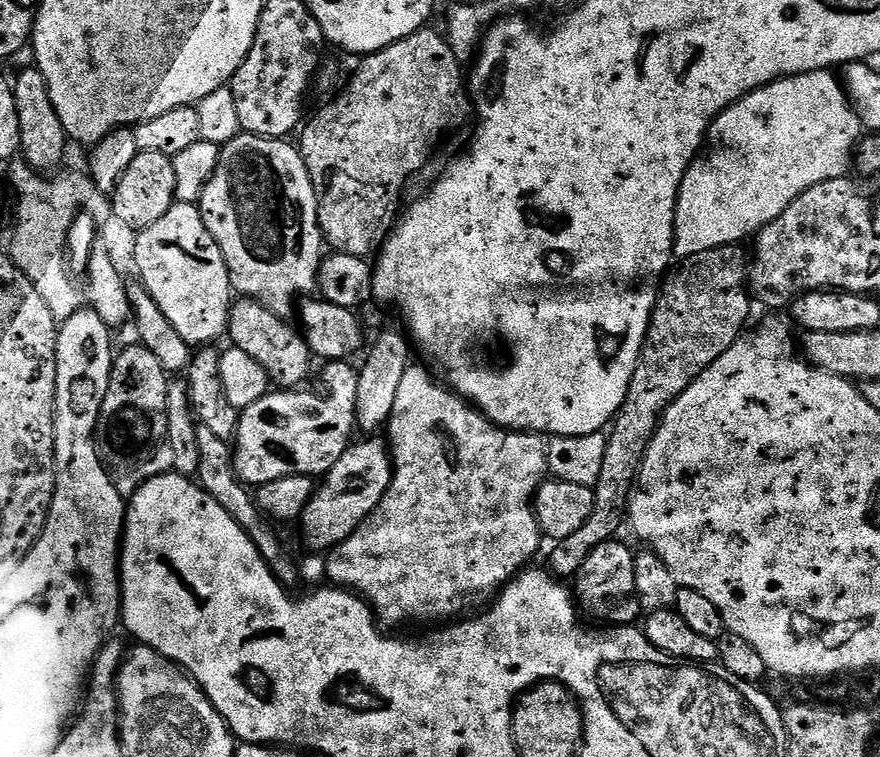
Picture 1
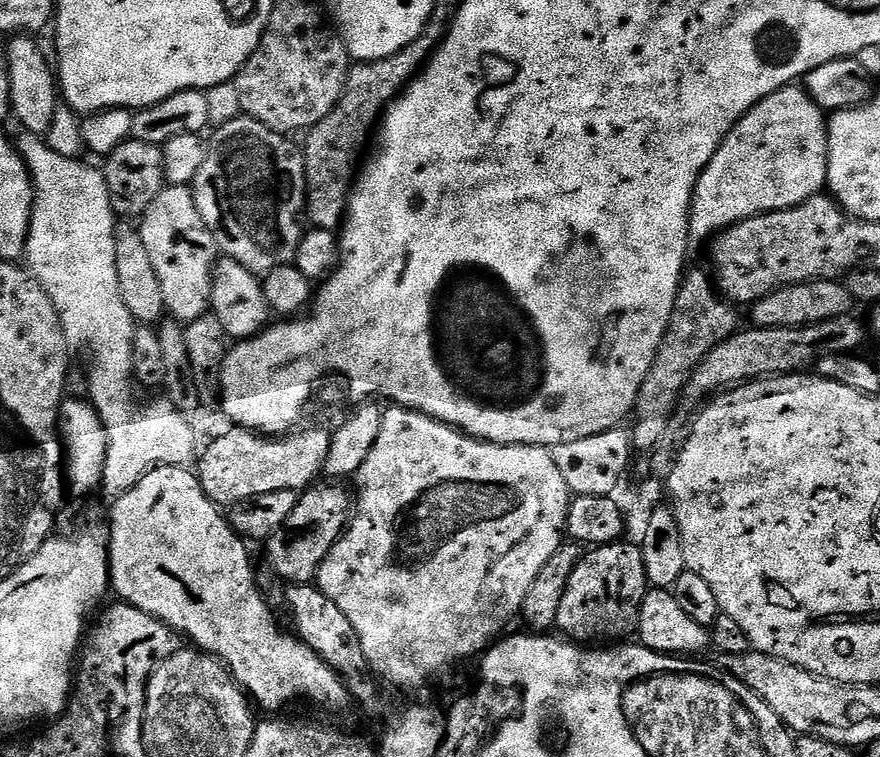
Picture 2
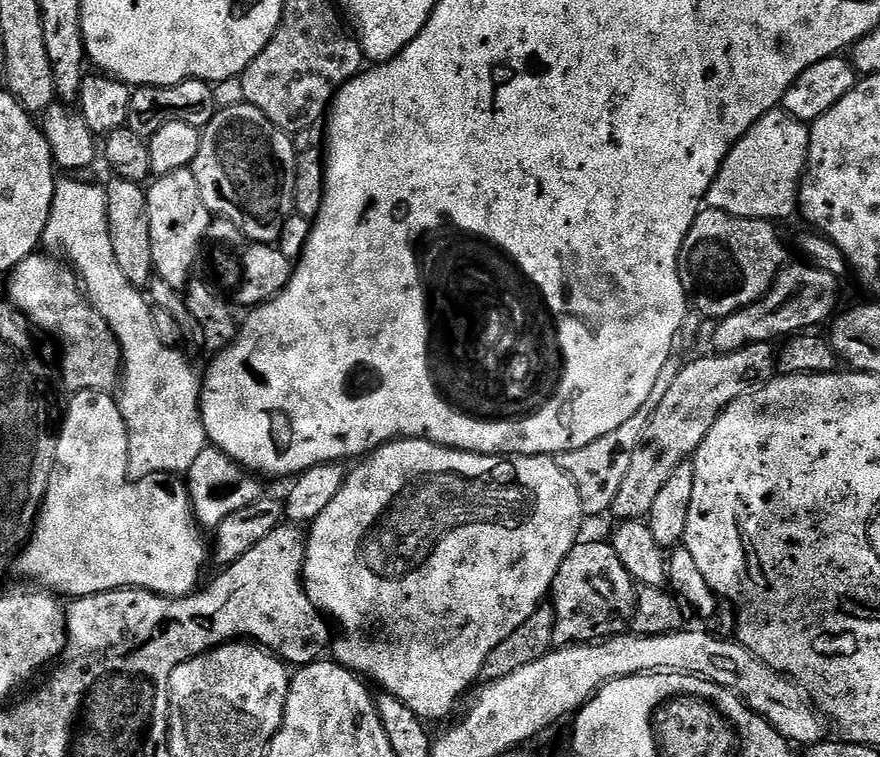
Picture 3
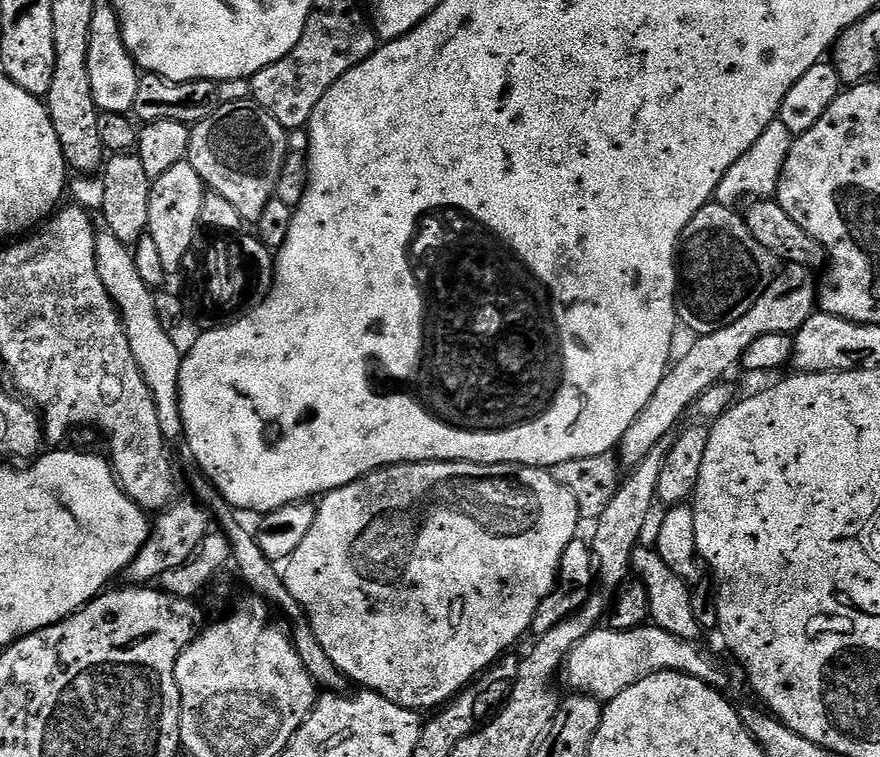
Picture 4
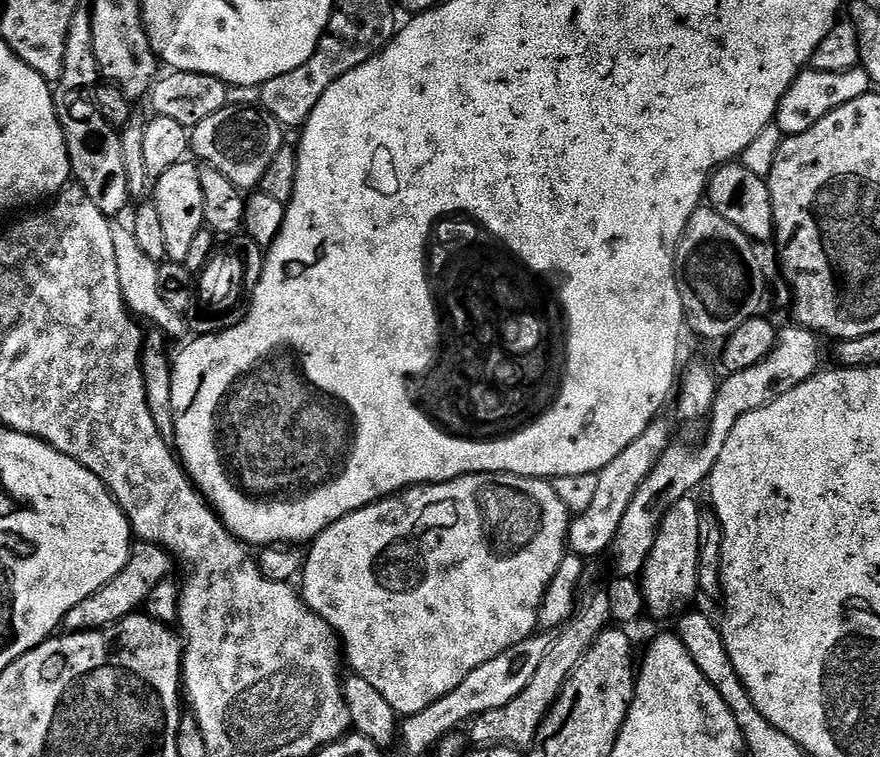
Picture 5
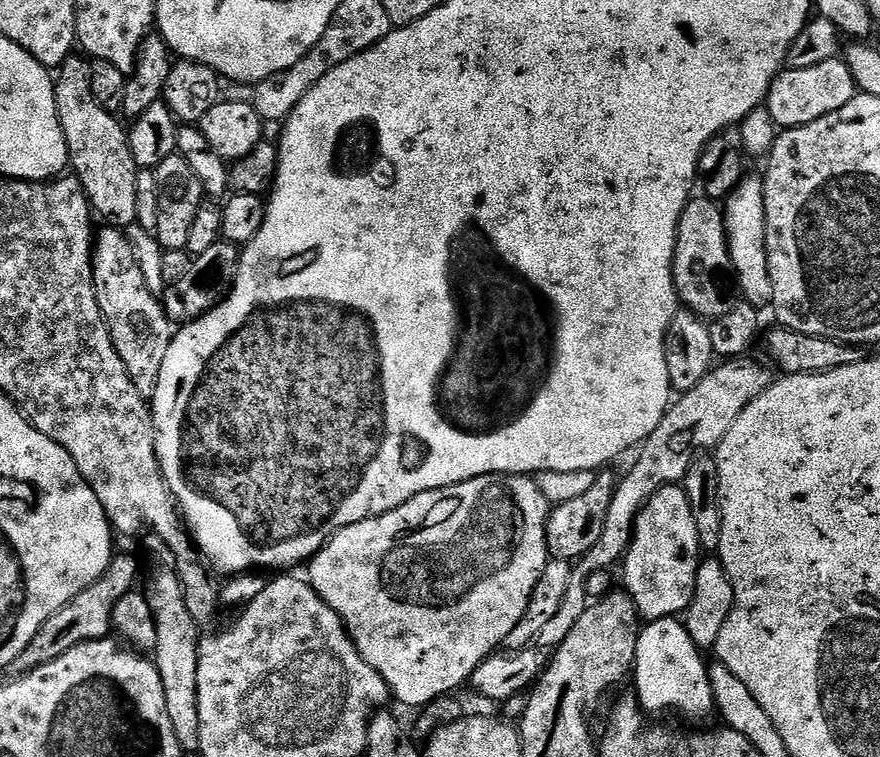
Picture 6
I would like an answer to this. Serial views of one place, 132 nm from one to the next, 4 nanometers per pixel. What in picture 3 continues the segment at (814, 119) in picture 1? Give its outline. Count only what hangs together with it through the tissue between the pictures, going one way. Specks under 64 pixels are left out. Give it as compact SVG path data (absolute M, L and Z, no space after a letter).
M767 112L722 162L708 191L707 207L747 220L781 222L787 216L795 217L800 203L800 186L808 167L809 131L805 121L795 120L789 112Z

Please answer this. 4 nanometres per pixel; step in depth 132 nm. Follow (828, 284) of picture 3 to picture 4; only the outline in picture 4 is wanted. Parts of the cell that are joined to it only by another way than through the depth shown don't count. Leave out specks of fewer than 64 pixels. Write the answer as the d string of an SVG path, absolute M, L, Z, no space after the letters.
M794 264L781 267L766 294L762 294L762 298L758 298L758 302L738 318L738 322L730 322L730 326L722 326L722 330L714 330L714 334L698 336L687 357L661 375L654 386L654 398L646 402L642 414L638 414L630 430L626 430L621 438L618 459L625 469L634 469L650 454L650 450L661 447L665 443L663 440L667 441L677 431L676 423L683 418L684 411L691 409L706 389L721 383L727 377L724 375L743 361L746 349L757 338L762 338L762 334L794 334L804 325L806 318L810 318L818 308L818 280L812 274L811 267Z

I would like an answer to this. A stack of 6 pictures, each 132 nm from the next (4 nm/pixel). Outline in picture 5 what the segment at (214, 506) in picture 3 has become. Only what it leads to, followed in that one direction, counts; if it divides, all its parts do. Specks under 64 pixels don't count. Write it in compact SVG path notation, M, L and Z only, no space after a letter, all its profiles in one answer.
M141 543L128 559L128 565L117 576L110 578L106 586L99 588L90 598L78 602L70 614L66 614L63 627L68 632L89 632L95 628L105 628L122 618L133 615L139 604L144 604L155 593L156 589L165 583L164 575L168 567L173 567L174 561L165 548L159 544Z

